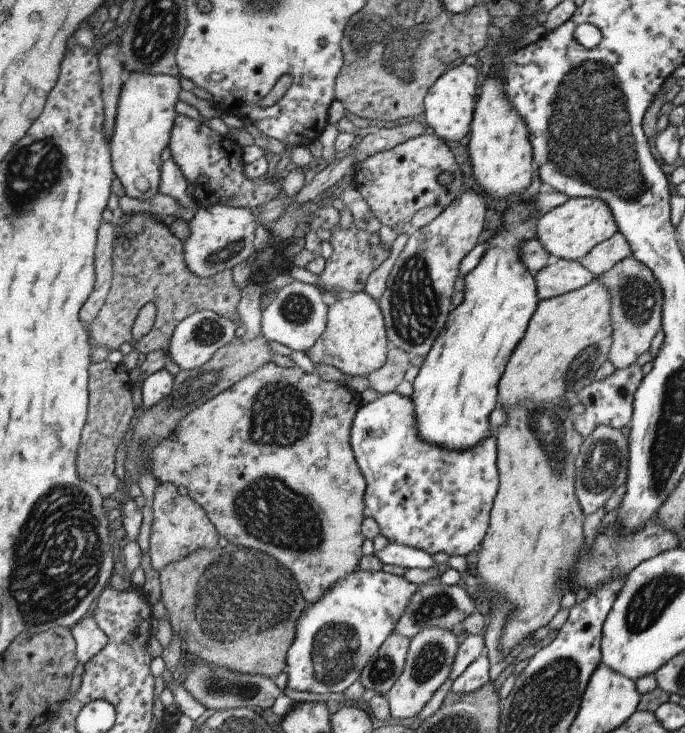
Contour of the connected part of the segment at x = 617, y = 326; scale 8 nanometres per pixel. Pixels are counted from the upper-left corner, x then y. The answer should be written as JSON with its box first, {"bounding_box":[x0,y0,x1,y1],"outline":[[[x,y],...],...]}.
{"bounding_box":[597,257,662,369],"outline":[[[633,257],[619,259],[609,270],[597,276],[608,288],[612,341],[607,360],[615,369],[624,369],[636,362],[651,346],[651,338],[661,326],[662,292],[648,268]]]}

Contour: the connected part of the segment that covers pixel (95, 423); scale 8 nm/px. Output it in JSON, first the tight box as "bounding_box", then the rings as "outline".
{"bounding_box":[74,361,134,497],"outline":[[[101,361],[92,364],[88,372],[87,390],[89,400],[95,408],[87,408],[85,428],[89,430],[89,436],[81,440],[81,448],[77,448],[74,456],[74,467],[77,476],[85,482],[96,486],[102,497],[115,497],[118,478],[115,476],[113,456],[117,443],[123,438],[124,432],[133,416],[134,406],[130,400],[130,379],[128,371],[121,363]]]}

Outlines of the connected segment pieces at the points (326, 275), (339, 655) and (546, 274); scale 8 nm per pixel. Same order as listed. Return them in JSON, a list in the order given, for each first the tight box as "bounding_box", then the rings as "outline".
[{"bounding_box":[315,224,390,304],"outline":[[[337,224],[329,231],[332,234],[329,240],[331,255],[325,260],[322,272],[317,275],[320,284],[315,285],[328,304],[333,300],[330,295],[333,291],[343,295],[363,291],[367,276],[388,257],[390,252],[378,245],[378,232],[369,234],[355,229],[353,224],[346,230],[341,230]]]},{"bounding_box":[283,569,418,692],"outline":[[[353,569],[340,579],[334,580],[304,611],[294,624],[294,637],[286,650],[286,663],[283,672],[287,675],[286,686],[299,692],[341,692],[357,681],[361,669],[368,663],[368,658],[377,652],[381,643],[394,630],[396,622],[404,614],[410,603],[412,594],[418,589],[414,583],[408,582],[403,575],[394,575],[379,571]]]},{"bounding_box":[532,259,594,300],"outline":[[[551,259],[532,275],[538,300],[548,299],[586,285],[594,274],[580,260]]]}]

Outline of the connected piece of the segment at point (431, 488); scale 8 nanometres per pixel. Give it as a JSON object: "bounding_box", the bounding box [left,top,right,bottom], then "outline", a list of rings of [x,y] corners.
{"bounding_box":[350,392,498,556],"outline":[[[393,392],[377,396],[372,402],[358,407],[350,424],[350,447],[364,478],[362,499],[367,516],[377,523],[378,532],[389,543],[413,547],[430,555],[444,552],[449,556],[465,556],[475,546],[480,546],[488,527],[488,514],[498,487],[494,433],[483,437],[479,444],[462,451],[419,440],[410,397]]]}

